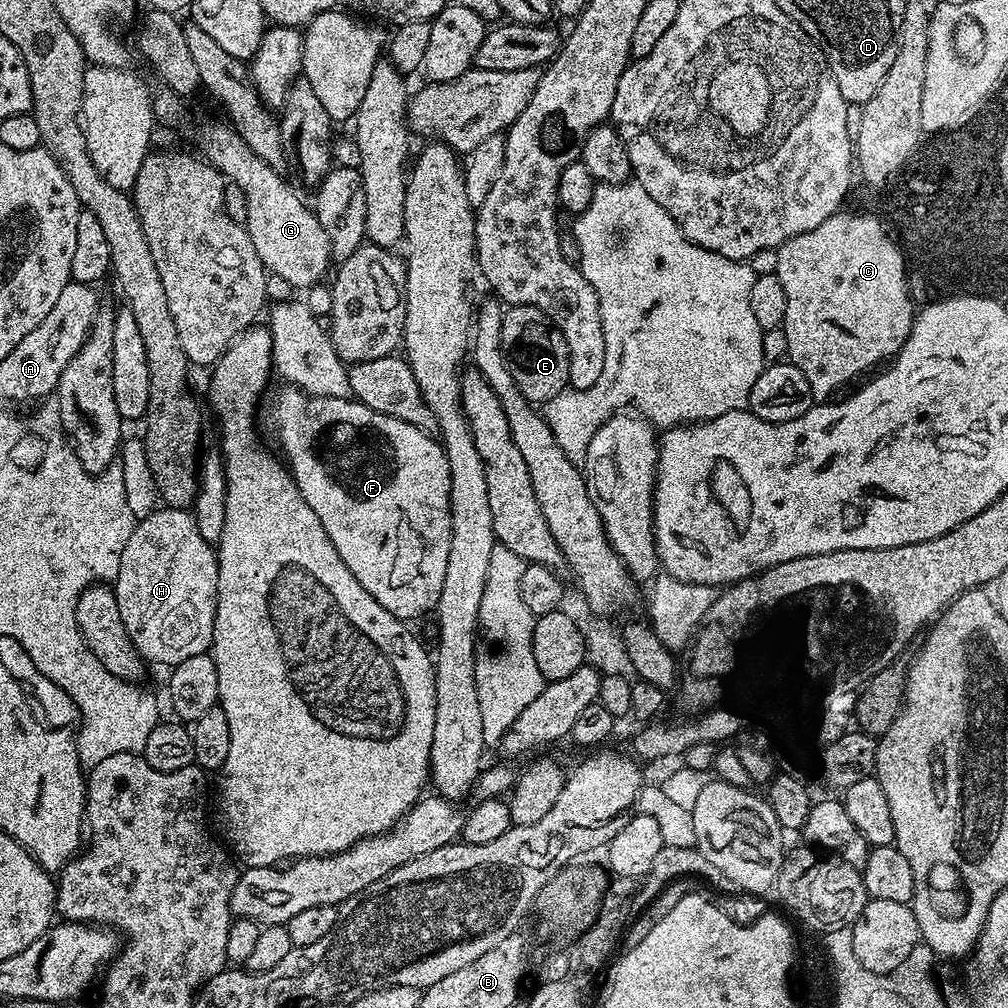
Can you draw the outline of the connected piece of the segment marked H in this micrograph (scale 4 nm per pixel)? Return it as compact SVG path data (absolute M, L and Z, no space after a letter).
M160 507L142 516L122 550L113 592L123 626L143 659L173 668L188 658L205 655L212 644L217 606L218 568L213 545L202 538L195 517L181 508Z

